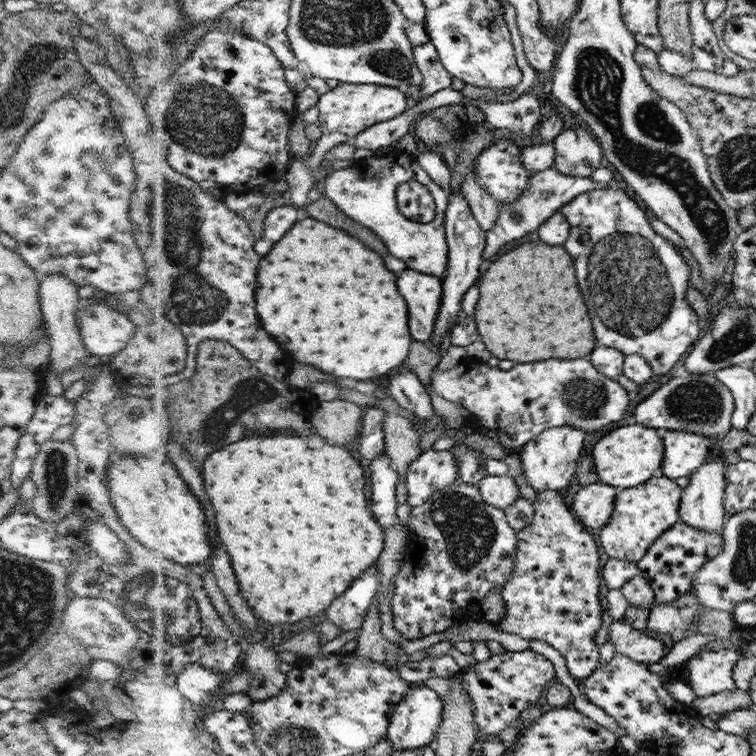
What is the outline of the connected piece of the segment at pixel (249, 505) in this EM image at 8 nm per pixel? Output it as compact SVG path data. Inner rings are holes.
M272 436L272 438L246 438L236 444L230 444L218 452L214 452L206 462L204 462L204 476L206 476L206 486L212 502L216 504L218 510L218 530L224 540L224 544L230 550L236 574L240 578L246 598L255 608L258 616L263 621L268 621L270 627L281 627L283 623L295 623L308 618L308 616L318 616L324 611L328 611L334 601L344 595L348 588L354 584L358 576L362 576L368 568L381 561L387 548L387 533L381 521L377 519L376 513L370 505L368 496L368 474L362 468L362 464L352 456L349 448L331 444L323 436Z

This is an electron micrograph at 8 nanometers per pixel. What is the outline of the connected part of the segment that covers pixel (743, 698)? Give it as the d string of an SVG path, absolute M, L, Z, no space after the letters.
M737 688L710 696L696 697L691 706L697 708L699 714L703 716L710 716L716 712L727 713L736 709L754 708L749 692Z

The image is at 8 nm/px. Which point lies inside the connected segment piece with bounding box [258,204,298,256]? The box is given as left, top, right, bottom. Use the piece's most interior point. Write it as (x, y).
(277, 224)

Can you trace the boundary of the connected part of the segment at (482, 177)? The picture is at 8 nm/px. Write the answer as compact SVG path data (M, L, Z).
M497 139L474 161L477 180L499 202L500 206L516 202L526 192L530 176L524 167L522 148L523 146L514 143L512 139Z

